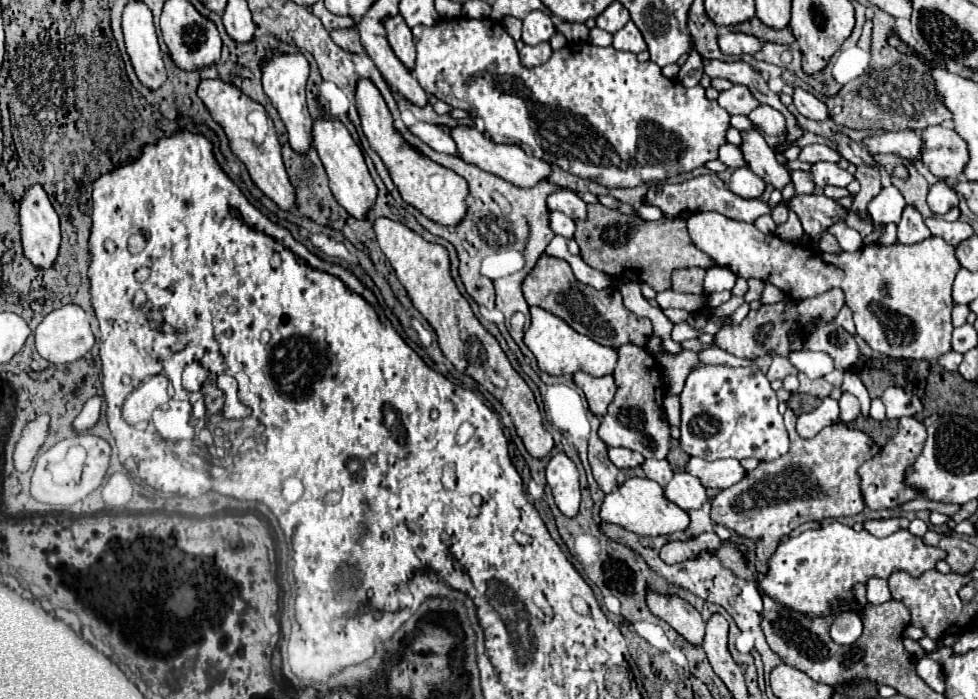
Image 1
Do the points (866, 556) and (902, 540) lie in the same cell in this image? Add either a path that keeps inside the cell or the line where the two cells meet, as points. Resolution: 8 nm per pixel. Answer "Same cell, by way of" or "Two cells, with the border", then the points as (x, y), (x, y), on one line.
Same cell, by way of (875, 551)

